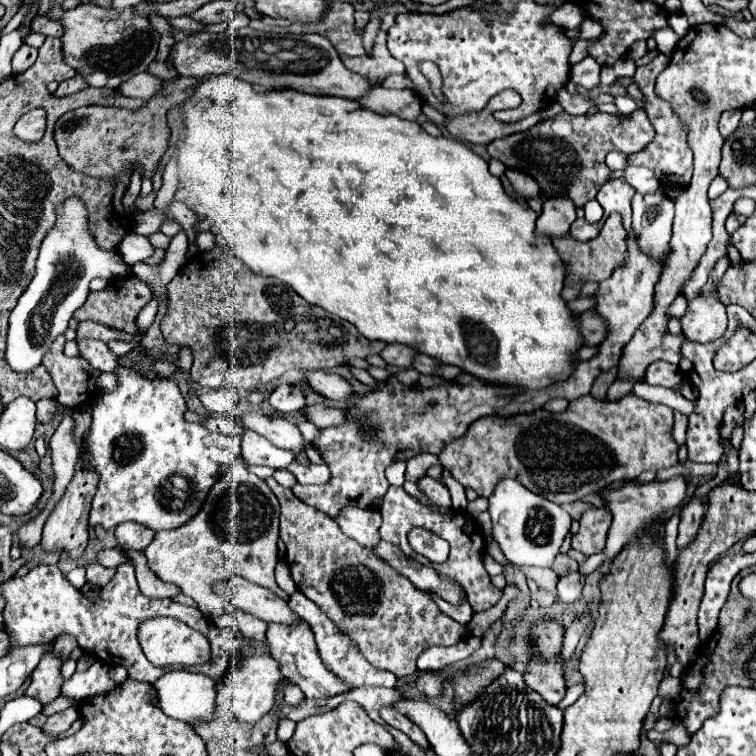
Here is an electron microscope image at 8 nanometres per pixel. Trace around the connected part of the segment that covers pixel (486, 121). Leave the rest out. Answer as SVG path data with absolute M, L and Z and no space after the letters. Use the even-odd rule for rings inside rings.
M559 103L549 105L547 109L529 115L527 119L521 119L517 123L497 123L491 115L491 111L483 111L483 113L469 113L463 117L455 117L455 119L447 119L447 129L453 137L457 137L459 141L467 141L467 143L491 143L495 139L525 131L529 127L533 127L535 123L543 121L543 119L551 119L557 113L563 113L563 107Z

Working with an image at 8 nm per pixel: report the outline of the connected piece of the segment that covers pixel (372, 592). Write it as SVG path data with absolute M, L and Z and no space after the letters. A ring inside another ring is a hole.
M267 477L265 481L271 487L271 491L277 495L279 505L281 505L279 531L281 531L281 541L287 545L285 561L289 563L291 577L293 577L297 589L305 597L315 601L321 607L321 611L325 611L325 615L329 615L329 619L337 625L337 629L343 635L349 635L349 639L359 647L361 655L373 667L387 669L391 673L395 673L399 679L409 677L417 671L415 661L427 647L433 647L433 645L451 647L463 637L463 633L467 633L467 625L461 625L455 619L443 615L437 609L437 605L427 597L427 593L417 591L413 587L413 583L409 583L409 579L401 577L385 561L375 557L371 553L371 549L361 547L357 541L343 535L343 531L339 529L339 525L333 519L329 519L325 513L301 503L301 499L297 499L291 489L279 485L273 477Z

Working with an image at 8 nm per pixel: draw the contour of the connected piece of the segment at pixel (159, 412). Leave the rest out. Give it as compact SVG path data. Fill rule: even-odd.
M121 369L117 377L117 389L107 395L99 395L93 403L93 421L87 435L87 447L89 465L93 465L93 469L99 473L99 485L91 501L89 525L111 529L119 523L135 521L153 531L175 529L187 523L201 509L211 485L233 465L233 459L241 449L241 437L213 433L199 423L185 423L185 399L171 377L163 381L149 381L131 373L129 369ZM173 475L179 475L189 483L169 483Z

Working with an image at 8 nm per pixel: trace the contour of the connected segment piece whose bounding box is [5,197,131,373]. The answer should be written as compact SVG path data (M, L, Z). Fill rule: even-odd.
M67 199L57 209L57 217L57 225L41 243L33 281L19 297L9 317L5 361L17 373L29 373L41 365L41 359L49 351L51 343L65 333L73 311L85 303L89 281L93 277L115 281L131 273L131 265L127 265L117 251L101 251L95 247L91 231L87 229L87 211L79 199Z

